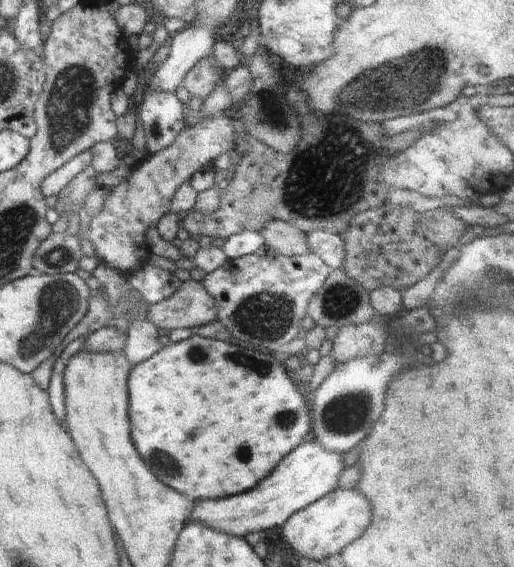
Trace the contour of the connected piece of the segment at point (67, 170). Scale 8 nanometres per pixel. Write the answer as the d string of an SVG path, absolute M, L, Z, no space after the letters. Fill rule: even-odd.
M90 150L75 155L60 167L44 178L44 181L40 183L40 191L42 195L50 197L50 195L56 195L70 183L70 181L83 169L86 169L88 165L92 163L92 153Z

